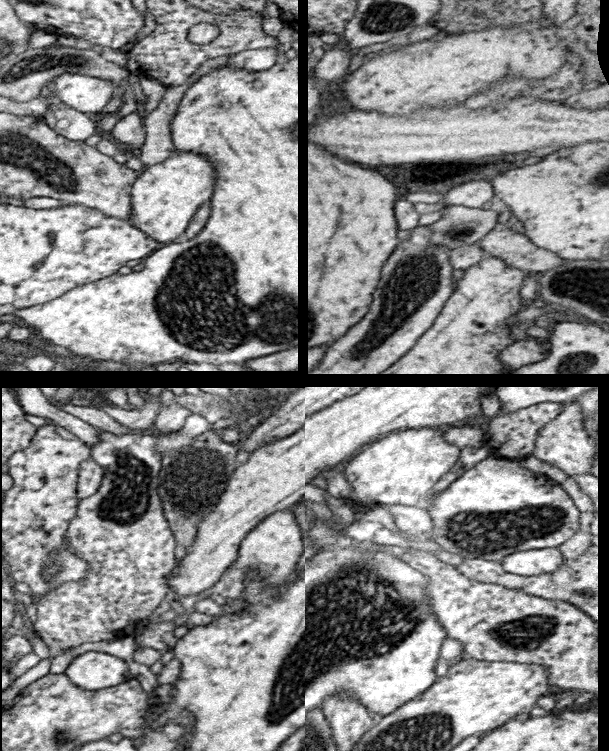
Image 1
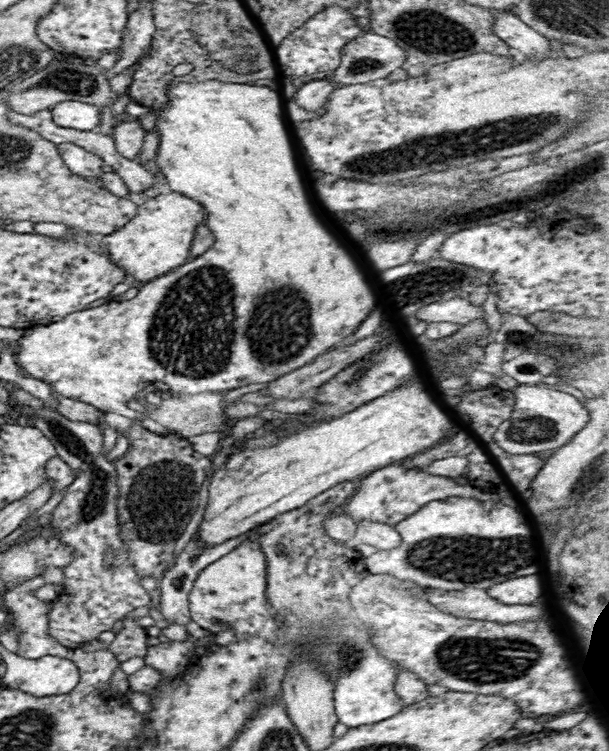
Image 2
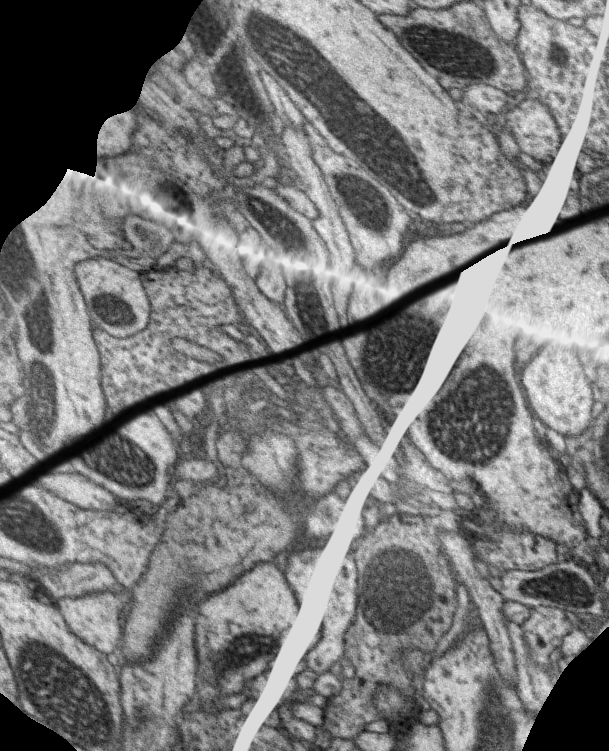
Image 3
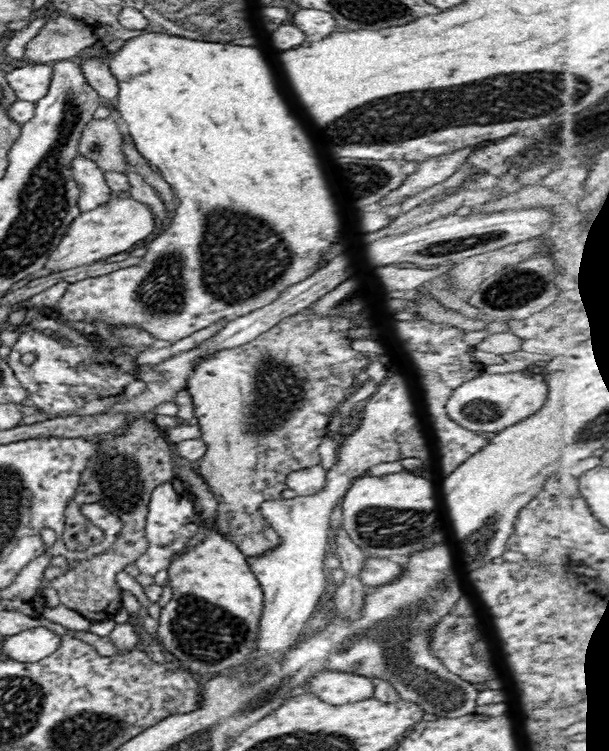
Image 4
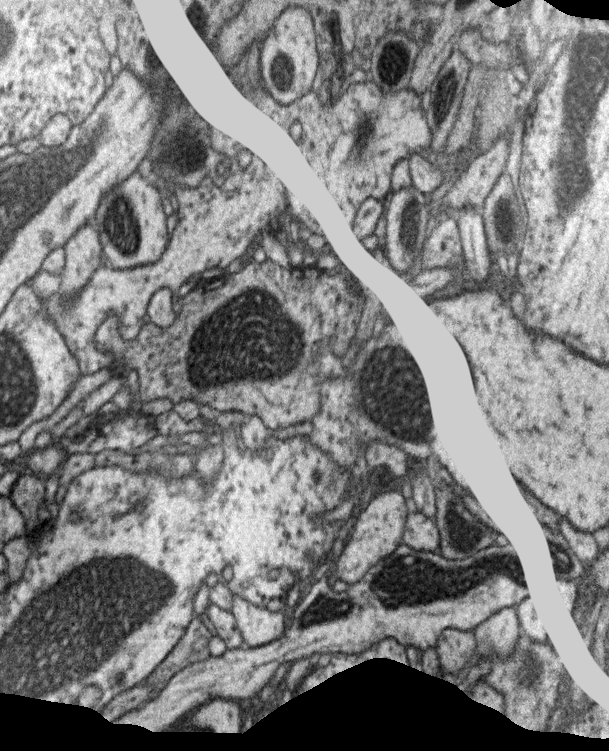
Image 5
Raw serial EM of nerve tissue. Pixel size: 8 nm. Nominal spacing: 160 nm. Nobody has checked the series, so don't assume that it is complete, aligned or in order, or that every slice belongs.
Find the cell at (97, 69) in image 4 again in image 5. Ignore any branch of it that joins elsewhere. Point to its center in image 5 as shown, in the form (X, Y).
(583, 545)

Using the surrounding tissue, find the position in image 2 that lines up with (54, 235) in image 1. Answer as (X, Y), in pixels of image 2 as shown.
(46, 259)

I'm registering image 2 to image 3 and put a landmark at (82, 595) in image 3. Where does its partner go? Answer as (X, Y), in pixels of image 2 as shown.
(390, 688)

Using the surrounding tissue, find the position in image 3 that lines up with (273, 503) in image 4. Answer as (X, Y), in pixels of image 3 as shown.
(236, 511)

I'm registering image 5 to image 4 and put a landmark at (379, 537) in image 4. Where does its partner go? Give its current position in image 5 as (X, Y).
(107, 224)

